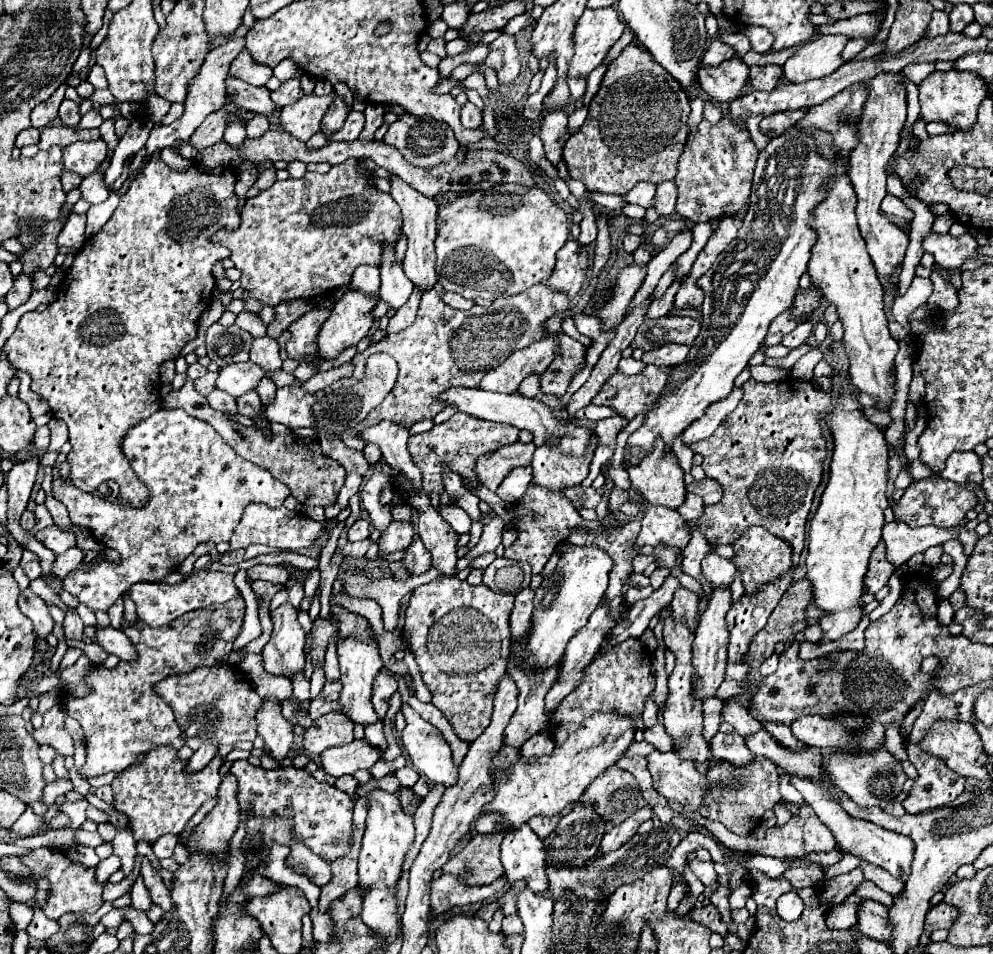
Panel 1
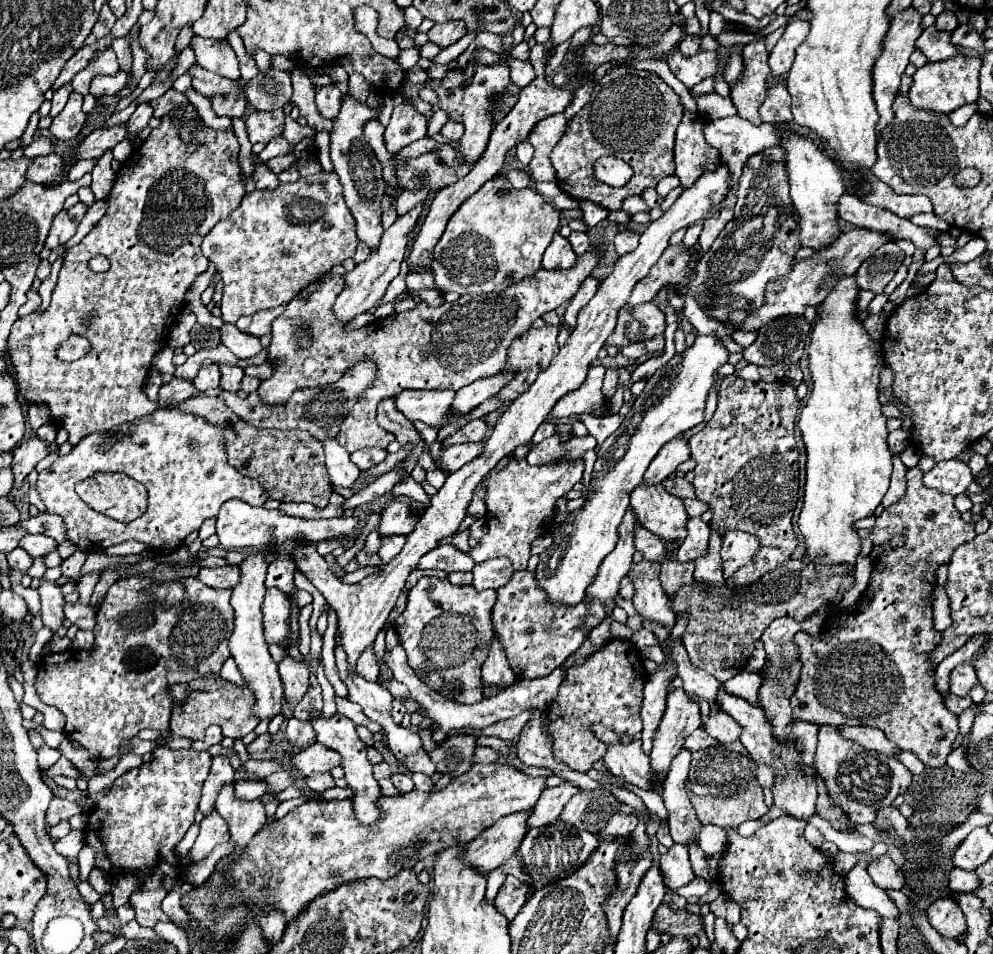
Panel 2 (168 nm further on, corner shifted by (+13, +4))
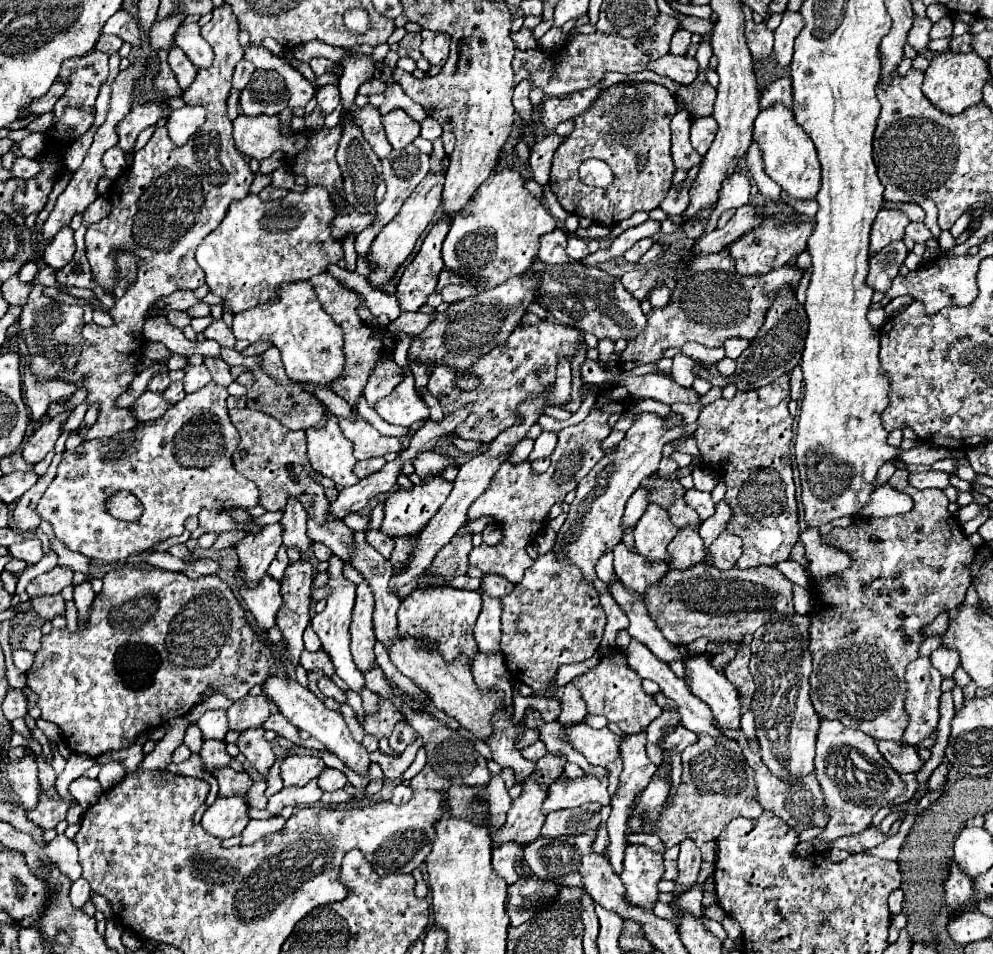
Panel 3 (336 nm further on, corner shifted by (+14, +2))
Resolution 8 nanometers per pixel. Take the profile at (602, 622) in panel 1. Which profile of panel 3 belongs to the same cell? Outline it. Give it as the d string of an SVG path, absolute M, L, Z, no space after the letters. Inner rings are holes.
M638 486L636 492L630 496L630 500L626 502L626 510L624 510L624 516L622 516L622 530L630 530L636 526L636 522L640 520L640 516L646 512L646 506L648 506L648 500L646 496L650 496L648 488L642 488Z

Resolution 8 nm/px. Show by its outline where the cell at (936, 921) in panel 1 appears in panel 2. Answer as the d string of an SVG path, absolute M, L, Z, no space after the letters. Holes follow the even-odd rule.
M939 898L929 906L927 916L931 926L947 938L959 938L967 932L967 920L953 898Z

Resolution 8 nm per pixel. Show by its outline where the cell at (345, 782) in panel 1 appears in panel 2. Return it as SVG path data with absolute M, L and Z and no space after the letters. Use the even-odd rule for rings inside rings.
M325 772L325 774L311 774L309 778L305 778L305 784L309 786L309 790L321 794L321 792L333 788L335 786L335 780L331 778L329 772Z

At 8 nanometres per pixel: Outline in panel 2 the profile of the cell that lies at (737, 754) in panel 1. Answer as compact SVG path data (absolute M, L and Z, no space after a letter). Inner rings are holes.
M697 728L693 734L689 734L689 736L685 738L683 748L687 748L689 752L695 752L695 750L703 750L703 748L713 746L713 744L715 744L715 740L713 740L707 732L703 732L701 728Z

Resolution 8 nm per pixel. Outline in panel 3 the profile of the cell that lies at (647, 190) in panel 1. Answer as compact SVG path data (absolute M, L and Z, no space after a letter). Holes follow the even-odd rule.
M682 182L678 184L676 188L672 188L668 192L668 196L662 200L660 208L666 212L666 214L682 214L688 206L688 188L690 188L690 182Z

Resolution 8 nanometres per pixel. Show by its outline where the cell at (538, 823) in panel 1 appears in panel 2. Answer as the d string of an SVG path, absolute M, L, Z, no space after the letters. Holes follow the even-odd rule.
M563 782L555 788L545 788L539 802L533 808L531 814L531 822L529 828L535 826L547 826L551 822L555 822L563 810L563 806L579 792L579 786L571 784L571 782Z

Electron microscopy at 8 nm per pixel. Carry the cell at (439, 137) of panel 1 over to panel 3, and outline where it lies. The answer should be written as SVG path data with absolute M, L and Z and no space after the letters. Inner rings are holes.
M392 110L382 118L388 142L392 144L394 150L402 150L408 144L414 142L416 136L420 136L420 124L412 120L404 110Z

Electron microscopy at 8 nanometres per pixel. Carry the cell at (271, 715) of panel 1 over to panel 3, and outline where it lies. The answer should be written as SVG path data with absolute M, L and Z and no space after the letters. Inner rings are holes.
M268 524L260 530L258 536L246 536L240 544L236 544L236 552L240 556L240 566L244 574L244 584L248 588L258 586L258 580L266 576L266 570L280 546L282 546L280 524Z

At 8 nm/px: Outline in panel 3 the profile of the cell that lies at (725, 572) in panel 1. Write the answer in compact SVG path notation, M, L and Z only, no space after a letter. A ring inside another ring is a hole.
M676 500L670 508L670 518L672 522L678 526L678 528L686 528L686 526L700 526L700 520L698 520L698 514L694 512L694 508L690 508L688 504L684 504L684 500Z

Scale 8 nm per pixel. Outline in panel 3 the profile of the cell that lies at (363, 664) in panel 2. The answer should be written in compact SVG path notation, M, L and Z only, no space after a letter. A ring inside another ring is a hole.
M362 582L356 586L356 604L352 612L352 624L350 624L350 636L352 636L352 656L354 664L360 672L368 672L376 666L374 656L374 626L372 626L372 614L374 614L374 596L370 588Z

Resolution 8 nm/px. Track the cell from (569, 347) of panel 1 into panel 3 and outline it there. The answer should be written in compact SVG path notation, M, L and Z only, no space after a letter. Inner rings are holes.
M550 320L538 322L536 326L518 326L510 338L484 354L468 372L474 372L482 378L482 384L472 392L460 392L454 388L454 370L438 366L430 374L428 390L442 402L444 412L454 412L460 406L474 402L470 416L456 428L456 436L464 440L490 442L504 428L512 426L516 420L516 406L526 400L532 392L542 392L554 380L554 368L558 358L572 356L578 344L578 330L554 324Z

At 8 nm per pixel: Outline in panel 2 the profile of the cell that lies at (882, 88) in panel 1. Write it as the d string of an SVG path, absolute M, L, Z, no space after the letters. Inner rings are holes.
M913 8L899 10L891 18L891 28L889 28L889 34L885 38L885 48L883 48L883 52L877 58L875 68L873 68L873 98L875 98L875 104L877 104L877 112L881 116L879 126L877 126L877 136L879 136L879 130L883 130L883 126L887 126L887 122L891 122L891 118L893 118L891 102L895 100L895 94L899 92L901 74L905 72L905 68L909 64L909 56L915 50L915 40L919 38L921 32L923 32L923 28L921 28L921 16Z

